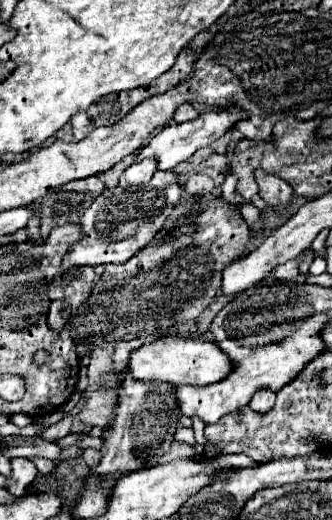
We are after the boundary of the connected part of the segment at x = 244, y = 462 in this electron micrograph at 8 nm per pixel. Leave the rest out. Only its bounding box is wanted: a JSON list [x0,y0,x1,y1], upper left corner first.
[212,455,258,469]

